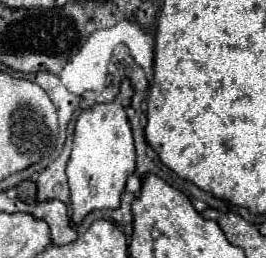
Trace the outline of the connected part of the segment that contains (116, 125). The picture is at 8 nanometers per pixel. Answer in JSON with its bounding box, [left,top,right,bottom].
[66,98,136,224]

